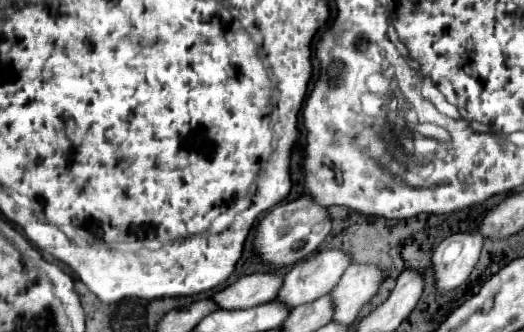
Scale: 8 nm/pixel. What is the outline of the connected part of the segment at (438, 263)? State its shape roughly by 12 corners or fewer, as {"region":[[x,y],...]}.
{"region":[[479,232],[447,236],[433,252],[441,292],[469,278],[481,256]]}

